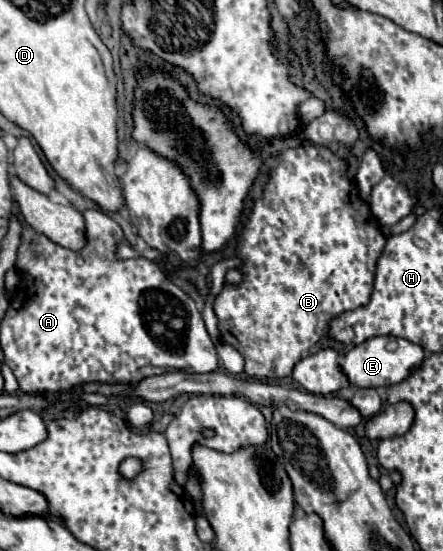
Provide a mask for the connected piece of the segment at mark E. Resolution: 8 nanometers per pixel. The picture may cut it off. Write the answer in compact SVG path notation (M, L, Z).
M371 337L367 341L363 341L361 345L355 345L343 357L341 371L349 379L351 387L389 387L389 385L401 383L409 375L409 369L423 361L425 351L423 351L421 345L411 343L407 339L395 339L397 341L397 349L389 351L387 349L389 341L391 341L391 337Z

